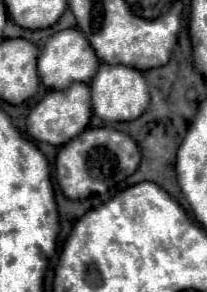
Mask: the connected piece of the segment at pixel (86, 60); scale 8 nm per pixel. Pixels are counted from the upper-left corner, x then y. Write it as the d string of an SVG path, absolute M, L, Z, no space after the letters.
M65 29L55 33L53 37L49 37L47 45L41 49L41 55L39 55L39 77L45 87L55 91L63 91L65 87L77 81L91 83L93 75L97 73L97 67L99 67L99 59L79 29Z

